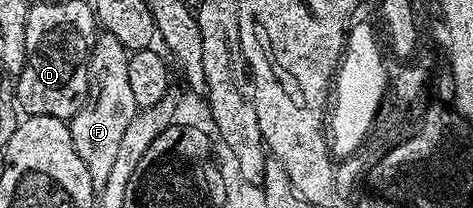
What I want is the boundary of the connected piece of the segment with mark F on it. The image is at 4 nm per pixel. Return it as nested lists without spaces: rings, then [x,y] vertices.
[[[103,32],[96,37],[87,60],[87,102],[69,119],[73,148],[77,148],[77,156],[85,160],[91,183],[97,188],[109,176],[109,168],[113,168],[113,160],[121,149],[121,136],[125,136],[125,128],[129,128],[137,113],[129,85],[128,57],[129,51],[121,44],[121,40],[117,40],[117,36]]]

